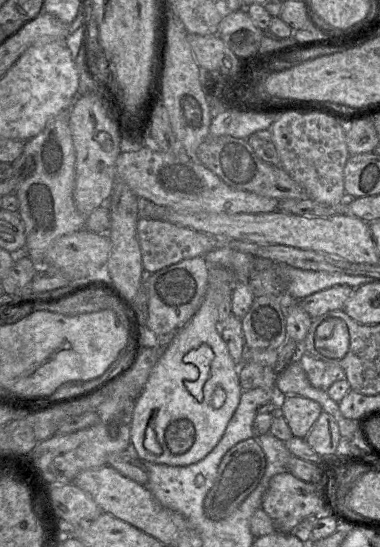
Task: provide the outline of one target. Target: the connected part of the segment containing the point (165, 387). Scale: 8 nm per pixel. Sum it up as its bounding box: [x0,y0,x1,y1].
[131,287,242,466]

